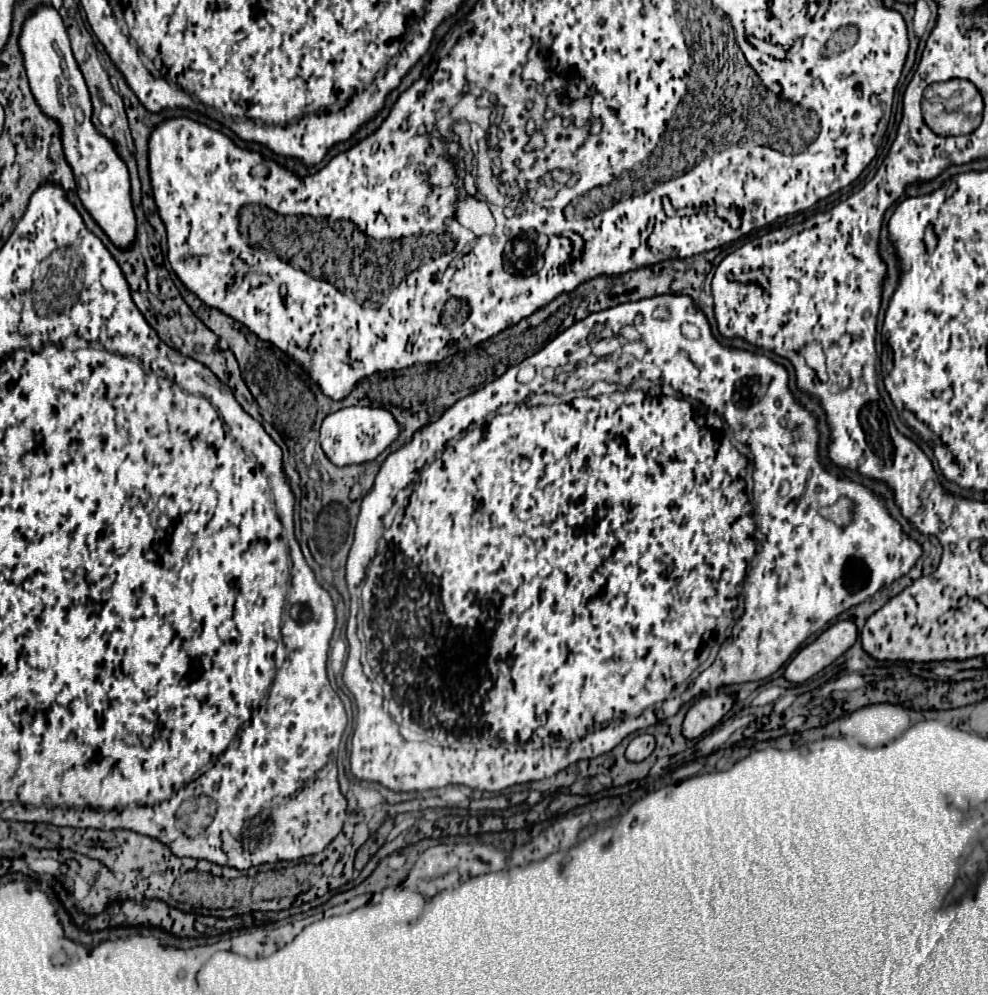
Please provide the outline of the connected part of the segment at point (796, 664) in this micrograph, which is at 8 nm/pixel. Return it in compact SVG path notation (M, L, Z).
M838 621L828 627L816 641L804 647L786 667L785 679L792 683L802 683L836 661L846 649L856 641L856 625L852 621Z

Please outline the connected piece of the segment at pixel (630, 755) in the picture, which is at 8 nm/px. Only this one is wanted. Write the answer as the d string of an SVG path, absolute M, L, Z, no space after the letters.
M636 735L626 747L626 759L644 761L654 751L654 745L656 745L656 741L652 735Z

